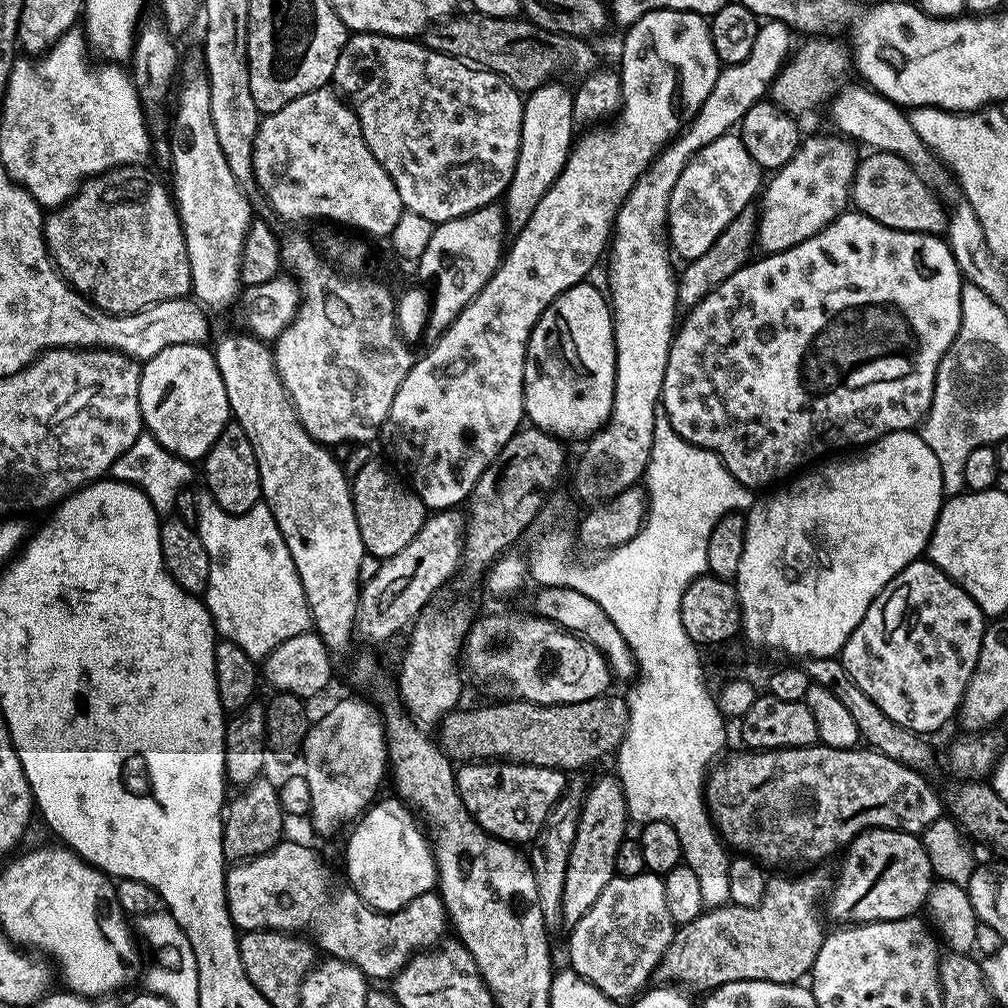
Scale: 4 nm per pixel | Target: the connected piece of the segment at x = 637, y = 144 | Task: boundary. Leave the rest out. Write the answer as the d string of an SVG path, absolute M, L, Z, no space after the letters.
M658 10L638 18L638 22L634 22L631 28L627 29L623 35L624 49L620 52L620 64L618 63L620 81L622 82L622 102L620 103L618 115L607 126L596 126L591 130L585 131L588 133L581 140L579 137L573 143L568 161L565 163L563 170L558 174L556 181L546 190L546 194L538 202L538 206L534 208L534 214L531 214L530 220L526 222L526 226L514 236L512 240L514 241L513 244L511 241L507 245L500 265L497 266L495 274L490 278L490 282L486 282L486 286L482 286L482 290L468 303L466 310L462 310L462 314L458 314L458 318L454 318L451 326L441 336L437 336L431 341L432 345L429 346L428 353L421 360L419 357L413 363L412 369L406 374L406 378L402 378L402 386L398 386L398 394L394 394L394 403L390 406L390 414L386 414L386 422L380 427L378 440L379 443L384 443L384 448L388 451L389 457L387 456L387 459L404 476L405 474L408 475L408 478L406 477L407 483L412 491L416 492L418 498L425 503L428 510L452 510L457 506L463 505L468 497L472 495L478 478L482 478L482 474L491 466L496 455L506 446L506 442L510 442L510 438L514 433L520 431L522 421L525 419L524 356L528 352L528 339L538 322L538 318L566 290L570 290L576 284L585 283L591 277L588 275L591 274L592 267L599 262L600 255L602 255L602 260L606 249L609 247L618 210L622 206L624 199L630 194L630 190L636 185L637 178L651 166L660 151L667 148L683 132L684 125L690 123L694 118L694 114L698 114L702 102L706 102L706 94L710 94L710 90L714 90L714 82L718 78L722 65L718 54L714 50L712 30L709 21L705 17L698 15L696 12Z

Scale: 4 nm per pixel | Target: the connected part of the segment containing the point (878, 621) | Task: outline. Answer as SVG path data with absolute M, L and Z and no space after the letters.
M927 558L915 560L898 573L874 598L866 618L858 622L854 634L844 643L842 659L850 678L858 682L862 694L898 722L921 734L936 732L948 719L957 715L978 662L986 617L974 598L966 594Z

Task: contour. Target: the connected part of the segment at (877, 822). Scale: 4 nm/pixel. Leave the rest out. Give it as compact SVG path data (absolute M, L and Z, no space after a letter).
M867 746L740 750L737 756L723 760L706 777L708 812L725 845L736 847L737 853L764 866L784 864L787 860L804 864L800 866L816 866L819 860L839 853L869 828L895 828L898 832L920 834L942 816L941 793L928 788L924 777L927 775Z

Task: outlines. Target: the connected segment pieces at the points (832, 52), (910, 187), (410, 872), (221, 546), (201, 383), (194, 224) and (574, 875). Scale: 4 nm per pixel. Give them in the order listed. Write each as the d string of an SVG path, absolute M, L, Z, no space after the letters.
M808 38L801 48L799 45L791 53L790 59L776 75L776 81L771 86L771 103L777 104L786 113L801 114L800 112L812 112L823 104L825 107L831 101L849 79L848 68L850 72L854 64L849 45L839 44L834 39L836 38Z
M875 150L869 151L867 155L865 160L863 157L857 163L852 179L850 200L855 211L894 230L940 234L947 229L948 217L940 196L921 182L918 174L905 160L889 152Z
M399 798L391 799L377 799L351 825L352 833L344 848L347 883L369 908L378 912L397 912L418 898L418 894L433 891L438 884L436 857L432 855L429 837L422 831L413 809Z
M200 494L196 498L194 527L210 558L208 591L202 599L212 616L212 627L223 639L242 646L242 650L246 650L252 660L260 662L275 648L282 646L282 642L312 628L312 615L308 609L306 594L302 590L302 582L298 578L298 570L294 566L294 558L290 558L290 550L267 504L261 502L242 514L232 516L218 506L214 497Z
M204 344L166 346L166 350L154 354L154 358L143 361L140 370L140 418L143 427L165 450L184 461L203 461L218 434L222 434L230 422L226 386L222 386L222 374L216 365L213 349Z
M196 54L183 61L182 67L178 72L178 92L180 88L180 94L175 95L174 104L176 100L176 113L172 116L172 136L170 135L170 143L172 145L172 159L170 161L170 167L172 167L172 180L170 179L170 191L173 201L176 205L176 213L180 216L180 225L184 231L184 241L186 242L186 254L190 258L190 274L192 275L192 290L191 295L195 297L197 301L209 313L212 312L224 312L228 307L237 303L238 297L242 291L242 285L240 283L240 267L242 266L242 246L246 242L246 234L248 228L252 224L254 219L254 213L252 213L252 204L247 200L245 189L240 187L240 183L234 178L234 174L230 174L230 166L226 162L226 154L222 154L222 146L218 143L218 134L214 130L214 117L210 114L210 78L208 77L208 71L204 65L203 55Z
M615 775L600 776L584 793L584 803L580 806L578 834L574 834L574 846L570 850L570 862L566 866L566 883L562 886L562 918L571 926L586 918L586 910L598 902L598 894L616 875L614 854L626 839L624 832L630 825L628 807L624 791Z

